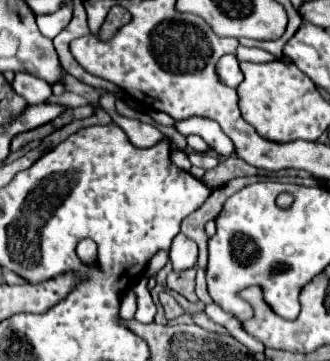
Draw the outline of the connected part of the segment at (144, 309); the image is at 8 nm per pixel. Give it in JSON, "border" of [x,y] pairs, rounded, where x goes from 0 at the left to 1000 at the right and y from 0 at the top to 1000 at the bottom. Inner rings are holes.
{"border":[[[424,770],[412,792],[400,792],[400,803],[412,809],[412,831],[418,831],[418,864],[412,864],[412,886],[430,898],[467,892],[467,870],[473,870],[473,848],[461,837],[461,820],[448,809],[448,776]]]}

